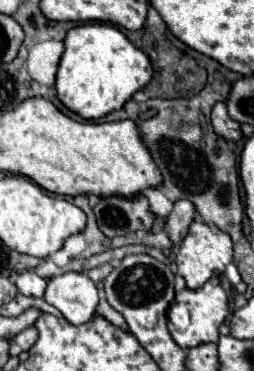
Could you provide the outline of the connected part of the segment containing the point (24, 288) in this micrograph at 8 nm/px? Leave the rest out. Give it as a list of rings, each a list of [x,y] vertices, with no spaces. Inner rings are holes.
[[[26,270],[26,272],[18,274],[16,288],[18,288],[18,292],[24,294],[24,296],[42,298],[42,296],[44,296],[44,290],[46,290],[46,280],[40,278],[34,270]]]

